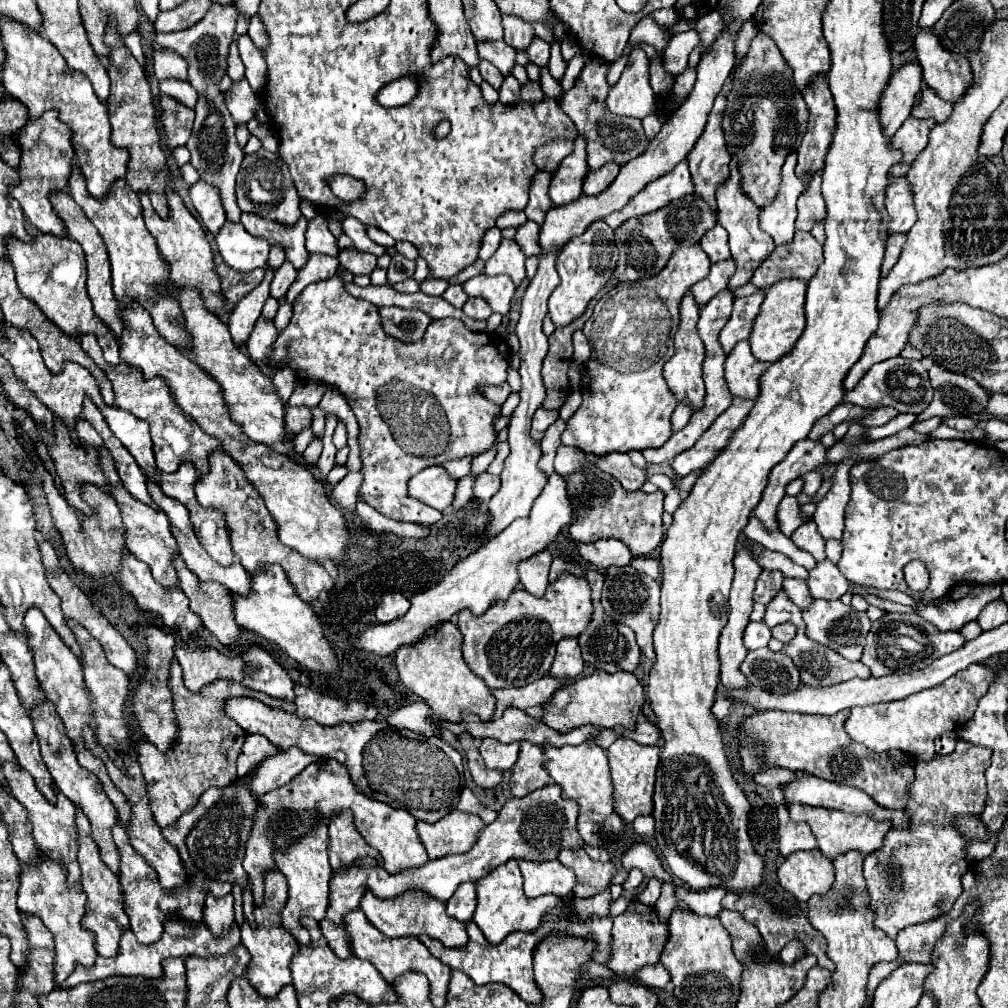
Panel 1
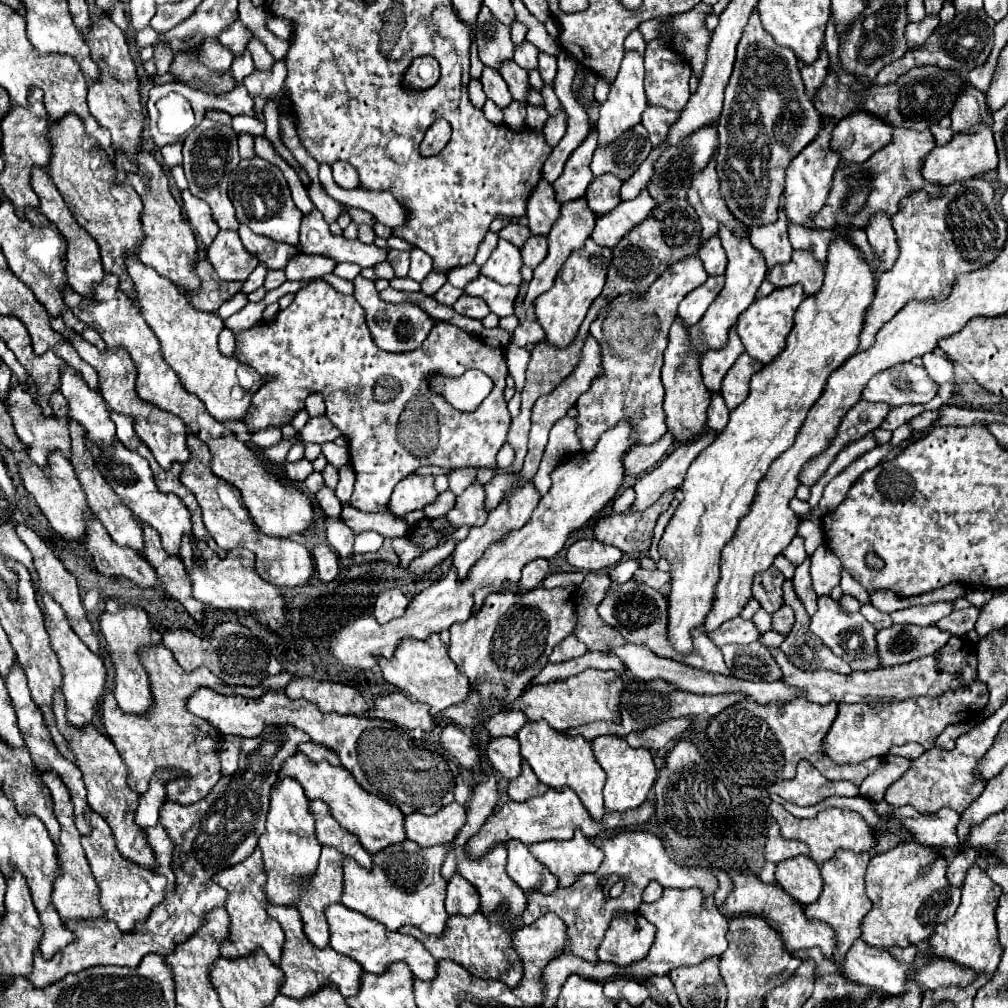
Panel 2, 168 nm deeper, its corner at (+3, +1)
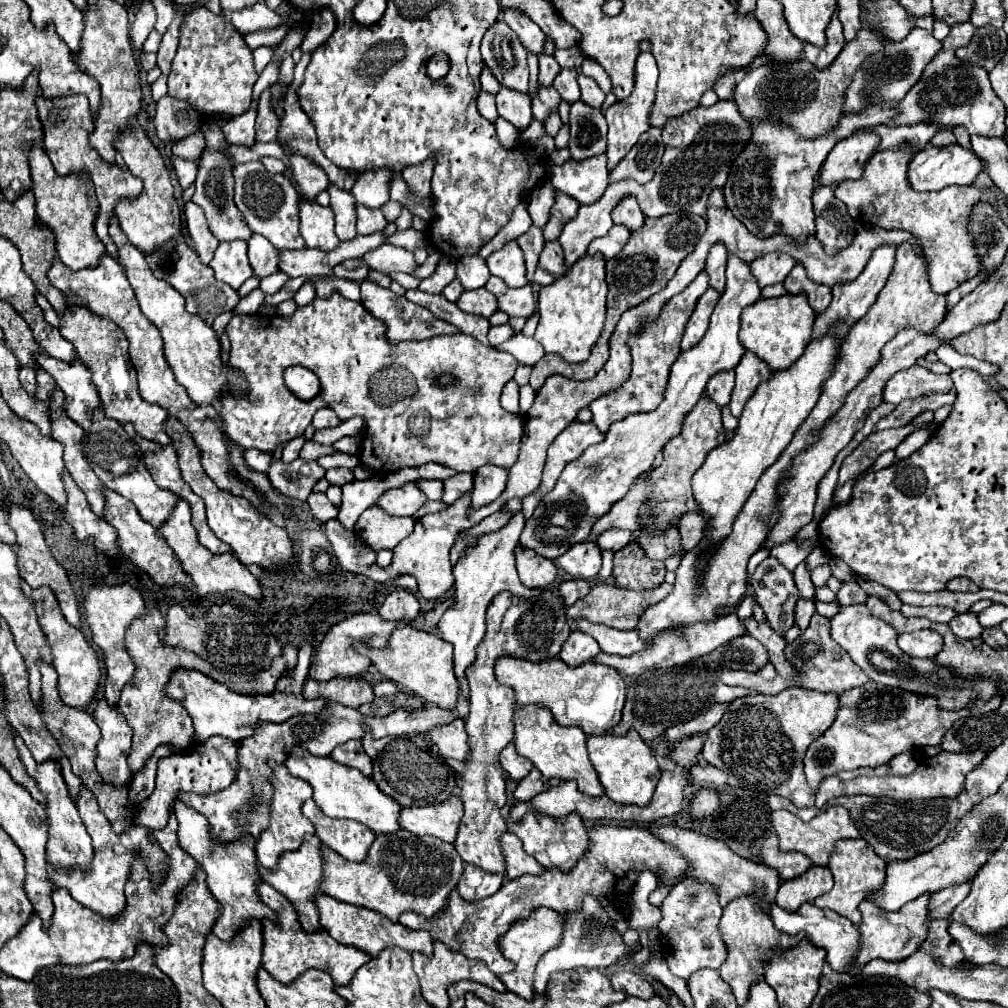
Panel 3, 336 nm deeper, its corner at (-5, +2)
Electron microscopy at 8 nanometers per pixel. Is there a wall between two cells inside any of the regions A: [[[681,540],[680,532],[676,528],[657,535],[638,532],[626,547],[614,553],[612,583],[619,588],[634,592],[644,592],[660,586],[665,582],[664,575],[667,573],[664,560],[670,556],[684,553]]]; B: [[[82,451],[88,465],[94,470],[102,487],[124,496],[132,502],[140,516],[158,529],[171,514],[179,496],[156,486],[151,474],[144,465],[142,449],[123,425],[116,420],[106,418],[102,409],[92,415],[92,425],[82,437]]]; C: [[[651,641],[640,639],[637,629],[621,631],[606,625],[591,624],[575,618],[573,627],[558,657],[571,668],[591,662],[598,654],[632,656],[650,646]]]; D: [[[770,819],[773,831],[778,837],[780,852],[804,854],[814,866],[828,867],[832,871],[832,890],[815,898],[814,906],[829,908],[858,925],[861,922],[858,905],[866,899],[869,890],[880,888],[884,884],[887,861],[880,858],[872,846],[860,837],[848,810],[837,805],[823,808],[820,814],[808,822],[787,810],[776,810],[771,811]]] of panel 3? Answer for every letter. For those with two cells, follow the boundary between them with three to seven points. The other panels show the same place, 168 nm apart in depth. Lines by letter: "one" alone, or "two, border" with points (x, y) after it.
A: two, border (636, 537), (638, 544), (646, 555), (652, 559), (663, 561)
B: one
C: two, border (573, 627), (587, 633), (599, 646), (601, 652)
D: two, border (860, 837), (838, 839), (829, 853), (827, 866)

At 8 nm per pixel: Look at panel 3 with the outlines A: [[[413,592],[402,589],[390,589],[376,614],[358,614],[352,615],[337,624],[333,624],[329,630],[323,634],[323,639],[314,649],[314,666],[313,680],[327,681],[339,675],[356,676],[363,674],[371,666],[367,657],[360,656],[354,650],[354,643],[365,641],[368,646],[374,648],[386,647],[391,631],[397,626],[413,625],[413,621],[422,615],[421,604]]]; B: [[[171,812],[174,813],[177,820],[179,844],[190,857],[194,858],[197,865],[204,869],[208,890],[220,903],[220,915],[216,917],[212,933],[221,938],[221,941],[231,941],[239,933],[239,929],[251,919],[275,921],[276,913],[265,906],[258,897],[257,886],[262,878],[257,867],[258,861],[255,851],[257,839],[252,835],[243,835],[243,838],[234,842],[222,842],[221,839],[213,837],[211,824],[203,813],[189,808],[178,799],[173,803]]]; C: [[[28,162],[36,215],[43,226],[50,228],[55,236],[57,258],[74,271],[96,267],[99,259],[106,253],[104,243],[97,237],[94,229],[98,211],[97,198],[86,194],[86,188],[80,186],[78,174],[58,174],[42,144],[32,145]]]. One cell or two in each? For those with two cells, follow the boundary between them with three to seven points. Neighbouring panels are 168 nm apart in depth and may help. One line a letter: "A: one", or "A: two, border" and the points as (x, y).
A: two, border (378, 612), (388, 620), (412, 621)
B: one
C: one

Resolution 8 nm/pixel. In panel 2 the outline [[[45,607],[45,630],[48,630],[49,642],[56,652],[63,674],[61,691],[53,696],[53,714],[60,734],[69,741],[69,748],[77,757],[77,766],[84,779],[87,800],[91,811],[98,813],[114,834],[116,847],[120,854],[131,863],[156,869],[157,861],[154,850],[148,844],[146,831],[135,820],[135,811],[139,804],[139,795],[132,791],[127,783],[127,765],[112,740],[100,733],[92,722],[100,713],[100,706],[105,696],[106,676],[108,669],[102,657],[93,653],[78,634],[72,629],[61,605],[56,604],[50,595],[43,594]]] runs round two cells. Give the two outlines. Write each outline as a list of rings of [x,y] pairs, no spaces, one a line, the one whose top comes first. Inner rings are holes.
[[[45,593],[43,605],[45,630],[48,630],[49,642],[51,642],[52,650],[56,652],[61,665],[61,674],[63,674],[61,693],[65,697],[68,722],[77,728],[93,725],[94,717],[100,713],[102,698],[105,696],[104,687],[106,687],[108,669],[102,661],[103,658],[93,653],[72,629],[61,605],[56,604],[50,595]]]
[[[56,691],[53,696],[53,714],[60,734],[69,741],[69,748],[77,757],[77,766],[84,779],[87,800],[91,811],[98,813],[114,834],[116,847],[120,854],[131,863],[156,869],[157,861],[154,850],[148,844],[146,831],[135,820],[135,811],[139,804],[139,795],[132,791],[127,783],[127,765],[112,740],[104,733],[100,733],[93,725],[77,728],[68,722],[65,697],[61,691]]]

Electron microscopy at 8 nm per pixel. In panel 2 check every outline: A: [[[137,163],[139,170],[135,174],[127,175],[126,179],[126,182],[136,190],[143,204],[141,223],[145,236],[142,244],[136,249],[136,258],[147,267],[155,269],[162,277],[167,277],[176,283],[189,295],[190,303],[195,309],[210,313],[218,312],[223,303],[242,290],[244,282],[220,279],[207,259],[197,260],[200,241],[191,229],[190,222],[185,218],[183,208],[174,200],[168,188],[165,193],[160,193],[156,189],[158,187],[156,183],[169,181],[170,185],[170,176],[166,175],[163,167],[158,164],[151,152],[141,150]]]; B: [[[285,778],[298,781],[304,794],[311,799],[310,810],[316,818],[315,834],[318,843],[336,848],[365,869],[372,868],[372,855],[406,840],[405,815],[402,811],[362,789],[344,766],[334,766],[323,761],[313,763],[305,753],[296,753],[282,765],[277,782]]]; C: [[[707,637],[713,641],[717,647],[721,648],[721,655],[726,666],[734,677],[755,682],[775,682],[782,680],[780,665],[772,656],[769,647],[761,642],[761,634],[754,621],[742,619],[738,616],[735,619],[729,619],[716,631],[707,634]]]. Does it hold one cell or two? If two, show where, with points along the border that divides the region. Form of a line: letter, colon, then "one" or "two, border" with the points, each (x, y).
A: two, border (197, 260), (194, 268), (199, 276), (200, 286), (197, 290), (186, 292)
B: two, border (311, 800), (320, 799), (327, 806), (332, 816), (356, 837), (360, 845), (370, 856)
C: two, border (760, 640), (754, 640), (747, 644), (729, 643), (721, 648)

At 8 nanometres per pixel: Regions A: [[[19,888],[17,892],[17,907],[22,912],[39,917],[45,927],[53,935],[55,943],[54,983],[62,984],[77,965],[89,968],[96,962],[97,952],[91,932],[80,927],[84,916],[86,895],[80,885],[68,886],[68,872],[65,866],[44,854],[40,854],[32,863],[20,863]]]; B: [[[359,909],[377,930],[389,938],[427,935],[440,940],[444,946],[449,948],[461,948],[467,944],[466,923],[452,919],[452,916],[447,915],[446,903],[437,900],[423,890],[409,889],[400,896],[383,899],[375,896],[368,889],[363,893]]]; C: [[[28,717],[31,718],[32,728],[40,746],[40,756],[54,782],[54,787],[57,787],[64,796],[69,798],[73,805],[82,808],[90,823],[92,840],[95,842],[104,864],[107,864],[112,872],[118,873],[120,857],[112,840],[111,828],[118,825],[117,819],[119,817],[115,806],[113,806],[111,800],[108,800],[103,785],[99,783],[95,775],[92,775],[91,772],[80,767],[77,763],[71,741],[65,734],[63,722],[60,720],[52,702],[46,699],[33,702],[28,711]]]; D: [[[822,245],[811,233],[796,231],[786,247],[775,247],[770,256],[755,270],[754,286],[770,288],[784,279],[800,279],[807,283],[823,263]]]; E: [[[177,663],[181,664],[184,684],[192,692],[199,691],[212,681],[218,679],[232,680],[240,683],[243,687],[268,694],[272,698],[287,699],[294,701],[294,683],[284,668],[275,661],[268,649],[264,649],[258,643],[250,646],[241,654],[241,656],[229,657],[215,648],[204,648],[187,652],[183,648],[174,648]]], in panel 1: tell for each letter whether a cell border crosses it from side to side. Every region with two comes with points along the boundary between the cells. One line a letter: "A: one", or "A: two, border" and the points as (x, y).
A: one
B: one
C: one
D: one
E: one

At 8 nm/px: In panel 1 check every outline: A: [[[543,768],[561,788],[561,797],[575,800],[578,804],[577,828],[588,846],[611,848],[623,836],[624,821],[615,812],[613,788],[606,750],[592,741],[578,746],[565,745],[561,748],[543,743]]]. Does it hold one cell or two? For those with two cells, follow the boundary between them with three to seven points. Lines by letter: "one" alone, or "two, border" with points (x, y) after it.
A: one

